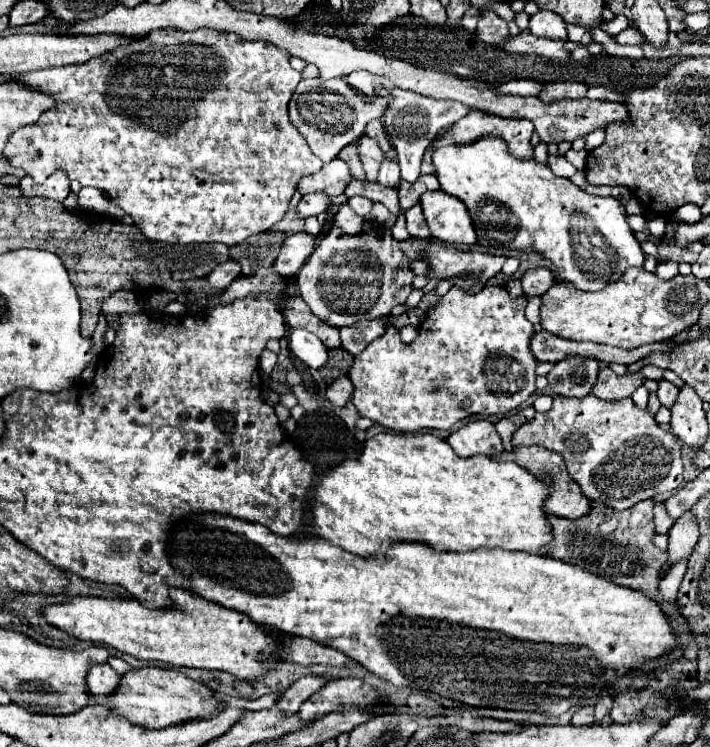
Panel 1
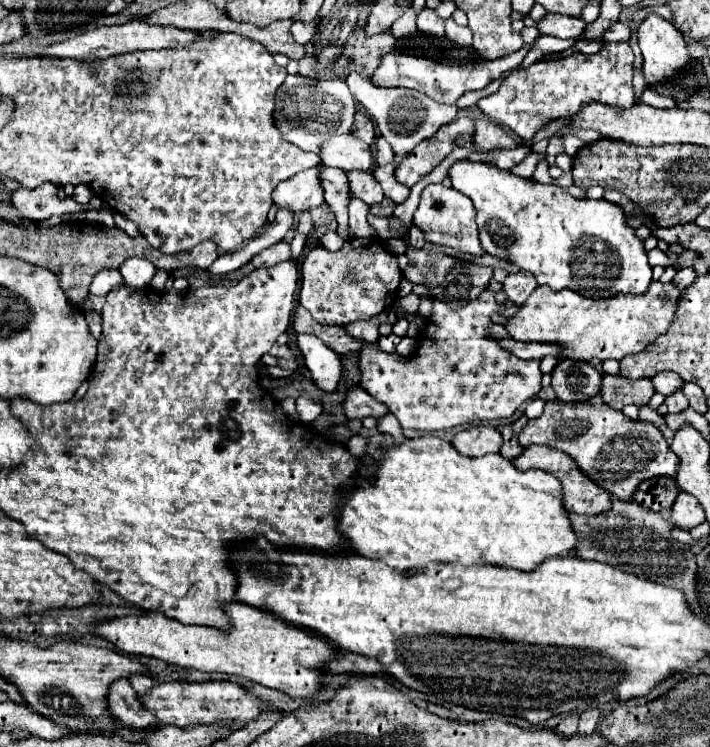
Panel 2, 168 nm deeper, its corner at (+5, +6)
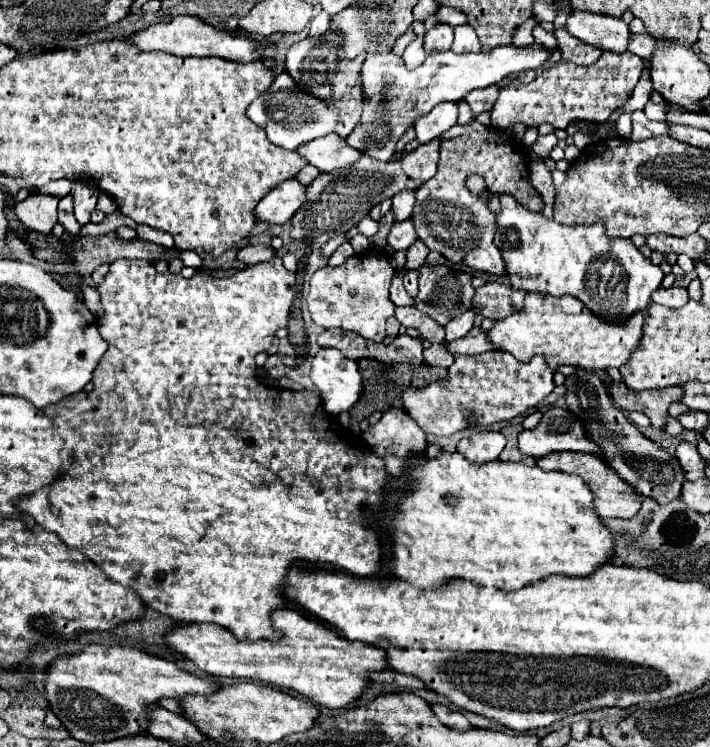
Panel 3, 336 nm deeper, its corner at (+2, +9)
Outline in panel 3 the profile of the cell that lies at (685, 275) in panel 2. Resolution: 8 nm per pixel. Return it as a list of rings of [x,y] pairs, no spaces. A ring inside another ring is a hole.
[[[658,288],[654,294],[652,294],[652,300],[666,306],[666,308],[682,308],[686,302],[688,302],[688,292],[684,288]]]

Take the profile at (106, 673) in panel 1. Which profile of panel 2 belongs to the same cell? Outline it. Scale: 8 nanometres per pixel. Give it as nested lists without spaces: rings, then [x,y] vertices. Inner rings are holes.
[[[119,679],[119,683],[111,685],[111,691],[107,695],[107,705],[111,707],[111,713],[117,719],[123,719],[121,723],[127,727],[135,727],[135,729],[145,729],[145,727],[153,727],[159,725],[157,717],[151,715],[147,709],[141,707],[135,689],[129,685],[127,679]]]

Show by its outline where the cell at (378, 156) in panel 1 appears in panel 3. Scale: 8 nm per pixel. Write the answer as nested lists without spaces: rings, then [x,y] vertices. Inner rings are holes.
[[[326,134],[322,138],[306,142],[300,148],[296,148],[296,152],[308,164],[316,166],[320,172],[334,172],[362,158],[362,152],[350,148],[346,140],[340,138],[338,134]]]

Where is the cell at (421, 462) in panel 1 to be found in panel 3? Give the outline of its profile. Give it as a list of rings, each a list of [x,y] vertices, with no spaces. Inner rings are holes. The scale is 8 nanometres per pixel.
[[[444,452],[440,458],[434,458],[434,460],[428,460],[426,456],[422,458],[416,458],[412,468],[406,472],[410,476],[410,480],[414,482],[416,490],[412,494],[408,494],[396,512],[392,514],[384,514],[382,520],[380,520],[380,526],[382,526],[382,532],[390,532],[392,536],[392,544],[394,544],[394,554],[390,556],[388,560],[388,566],[390,570],[394,570],[394,576],[414,584],[416,588],[422,588],[422,590],[430,590],[430,588],[440,588],[444,584],[448,584],[450,580],[470,580],[478,586],[496,586],[504,592],[512,592],[512,590],[518,590],[526,584],[534,584],[546,576],[552,576],[552,574],[564,574],[564,576],[590,576],[596,568],[600,568],[602,564],[608,564],[612,560],[612,554],[614,554],[614,536],[610,532],[610,528],[602,522],[602,518],[596,514],[592,502],[594,502],[594,494],[590,492],[590,488],[582,482],[580,476],[572,476],[572,474],[566,474],[566,472],[546,472],[538,466],[526,466],[526,464],[516,464],[516,462],[500,462],[500,460],[494,460],[494,462],[488,462],[484,466],[476,466],[472,462],[468,462],[462,454],[454,452]]]

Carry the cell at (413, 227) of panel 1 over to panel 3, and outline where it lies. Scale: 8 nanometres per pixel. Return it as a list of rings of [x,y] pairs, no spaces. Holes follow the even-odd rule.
[[[416,240],[416,242],[410,246],[410,250],[406,250],[406,268],[408,268],[408,270],[418,270],[418,268],[424,264],[428,252],[430,252],[430,250],[426,248],[426,244],[424,244],[422,240]]]

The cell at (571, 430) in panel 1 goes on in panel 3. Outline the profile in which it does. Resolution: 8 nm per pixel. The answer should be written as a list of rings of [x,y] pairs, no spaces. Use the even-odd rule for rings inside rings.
[[[550,408],[534,430],[524,430],[518,436],[518,450],[532,458],[542,458],[550,452],[586,452],[600,456],[600,448],[586,438],[582,422],[564,408]]]

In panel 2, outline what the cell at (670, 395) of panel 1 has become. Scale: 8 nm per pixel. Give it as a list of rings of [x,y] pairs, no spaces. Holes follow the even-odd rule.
[[[679,389],[679,391],[675,391],[675,395],[665,397],[665,401],[657,407],[657,413],[659,413],[659,415],[665,415],[665,413],[679,413],[679,411],[683,411],[683,409],[687,409],[687,407],[689,407],[689,403],[687,403],[683,391]]]

